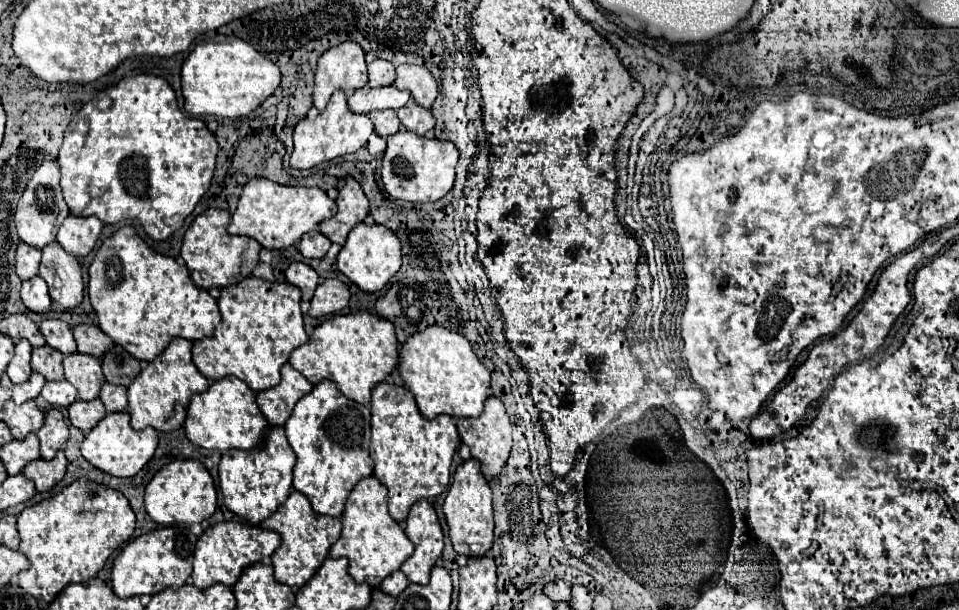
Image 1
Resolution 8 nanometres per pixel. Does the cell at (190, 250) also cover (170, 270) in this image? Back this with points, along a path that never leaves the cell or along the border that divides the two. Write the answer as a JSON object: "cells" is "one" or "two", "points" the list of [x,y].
{"cells":"two","points":[[185,266],[189,270],[191,281],[193,281],[193,283],[195,283],[197,287],[201,287],[201,289],[204,290],[209,290]]}

